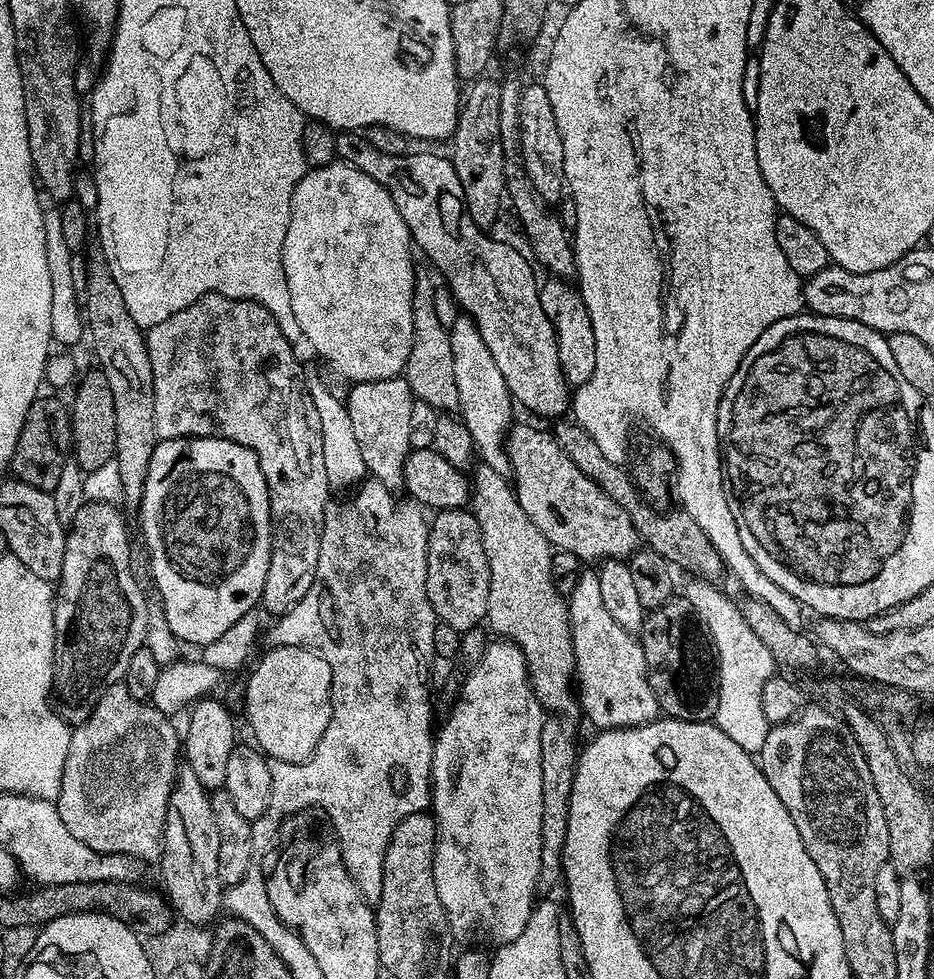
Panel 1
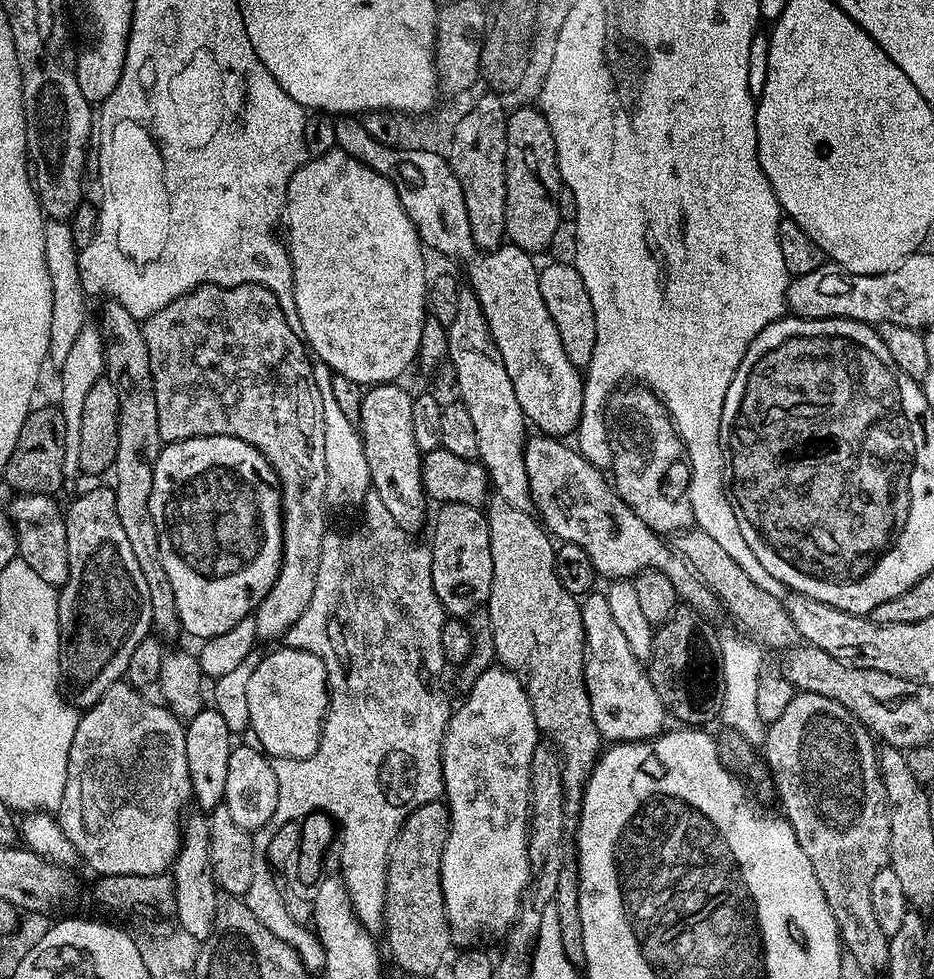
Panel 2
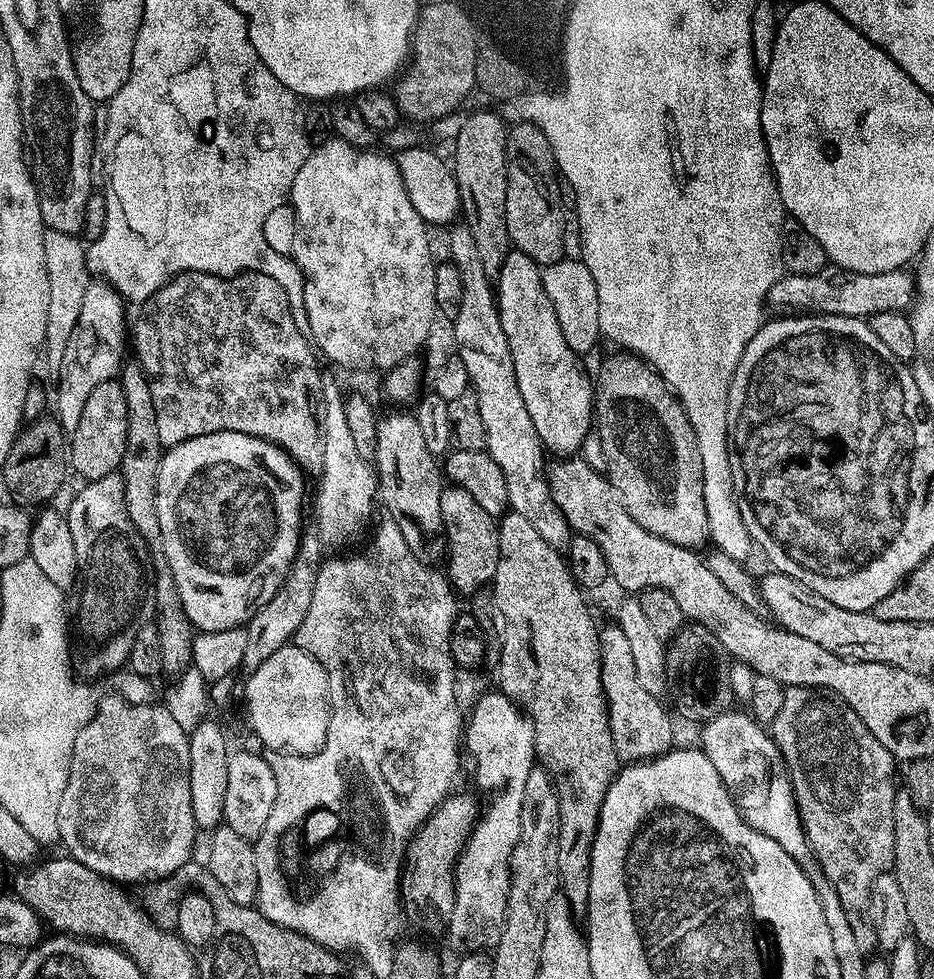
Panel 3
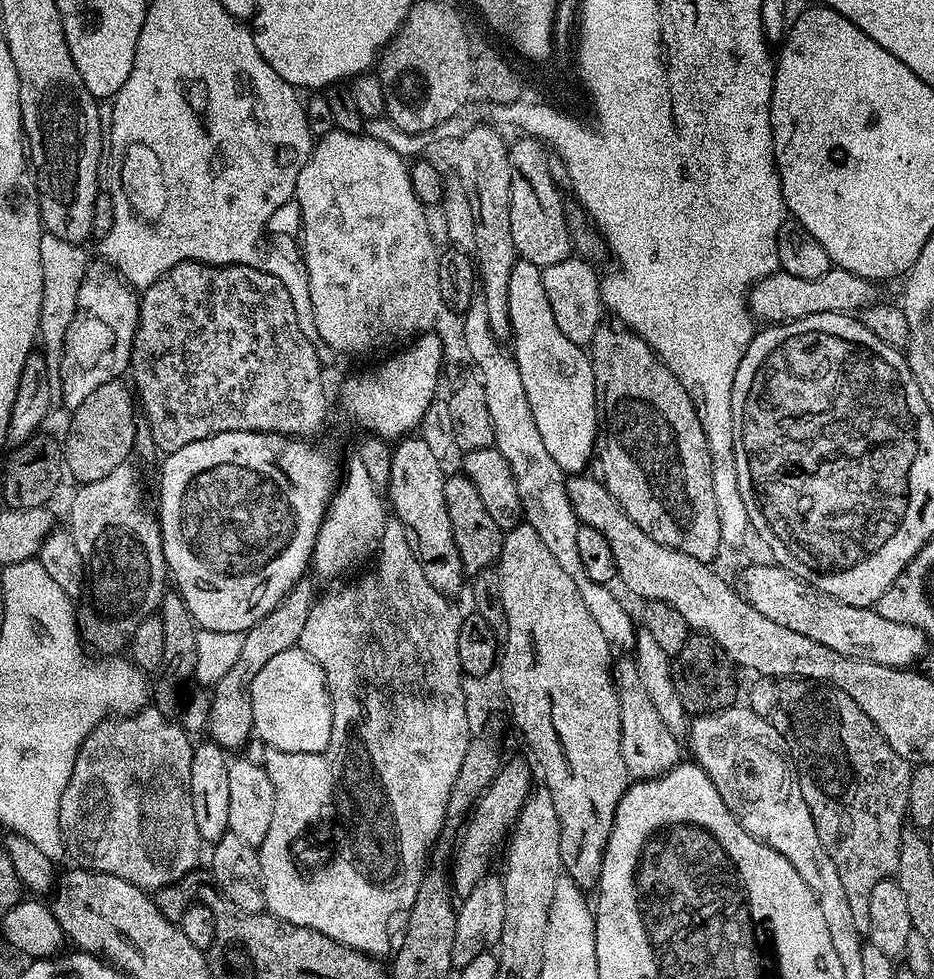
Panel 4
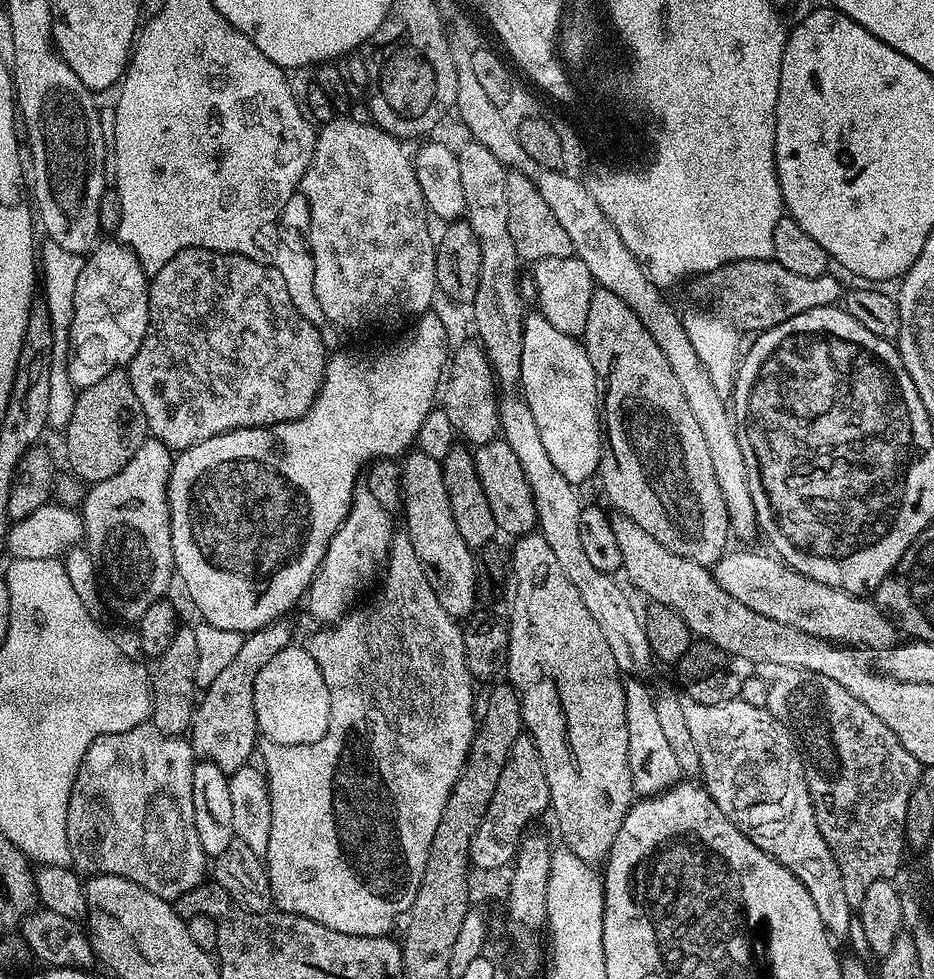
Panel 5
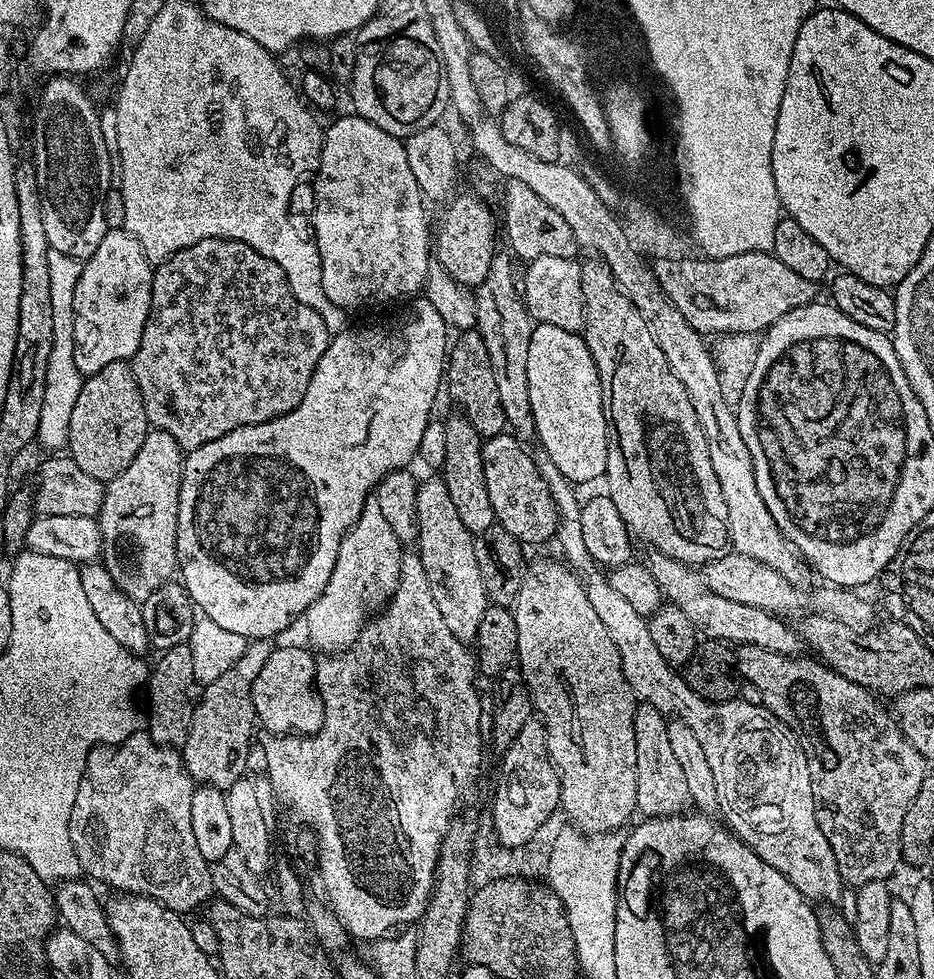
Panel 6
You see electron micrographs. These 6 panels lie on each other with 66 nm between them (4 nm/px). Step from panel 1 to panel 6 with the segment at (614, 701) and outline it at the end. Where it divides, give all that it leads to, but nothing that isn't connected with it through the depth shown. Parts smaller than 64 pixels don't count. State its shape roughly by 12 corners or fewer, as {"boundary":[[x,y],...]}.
{"boundary":[[640,702],[636,806],[679,816],[690,789],[666,735],[668,720]]}

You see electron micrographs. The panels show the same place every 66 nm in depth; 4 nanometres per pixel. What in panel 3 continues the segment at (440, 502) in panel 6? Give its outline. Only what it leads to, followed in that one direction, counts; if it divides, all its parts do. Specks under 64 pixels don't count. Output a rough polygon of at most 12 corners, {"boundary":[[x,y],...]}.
{"boundary":[[415,415],[376,421],[378,500],[415,556],[441,555],[442,468]]}

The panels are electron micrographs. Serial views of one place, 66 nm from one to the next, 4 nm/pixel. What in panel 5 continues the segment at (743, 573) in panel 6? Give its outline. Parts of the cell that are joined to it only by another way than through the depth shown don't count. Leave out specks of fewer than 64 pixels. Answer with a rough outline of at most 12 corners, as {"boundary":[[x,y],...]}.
{"boundary":[[725,552],[718,586],[774,622],[876,654],[897,625],[871,599],[775,555]]}

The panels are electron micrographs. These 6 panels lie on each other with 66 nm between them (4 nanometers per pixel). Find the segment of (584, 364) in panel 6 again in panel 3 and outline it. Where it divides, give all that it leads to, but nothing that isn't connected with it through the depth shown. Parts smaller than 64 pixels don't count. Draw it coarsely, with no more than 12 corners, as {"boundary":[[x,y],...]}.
{"boundary":[[541,265],[494,280],[518,390],[540,443],[572,456],[594,384],[562,338]]}

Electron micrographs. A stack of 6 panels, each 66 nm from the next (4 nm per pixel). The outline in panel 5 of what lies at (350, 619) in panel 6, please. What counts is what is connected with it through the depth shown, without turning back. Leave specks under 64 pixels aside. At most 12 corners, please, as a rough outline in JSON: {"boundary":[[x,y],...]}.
{"boundary":[[357,495],[306,593],[331,626],[387,561],[390,514]]}

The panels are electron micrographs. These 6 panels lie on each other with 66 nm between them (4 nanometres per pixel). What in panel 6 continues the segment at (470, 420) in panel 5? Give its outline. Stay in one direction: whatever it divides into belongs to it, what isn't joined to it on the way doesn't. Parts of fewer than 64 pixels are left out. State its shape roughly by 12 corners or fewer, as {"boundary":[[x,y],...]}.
{"boundary":[[482,334],[451,341],[446,396],[482,438],[505,431]]}

